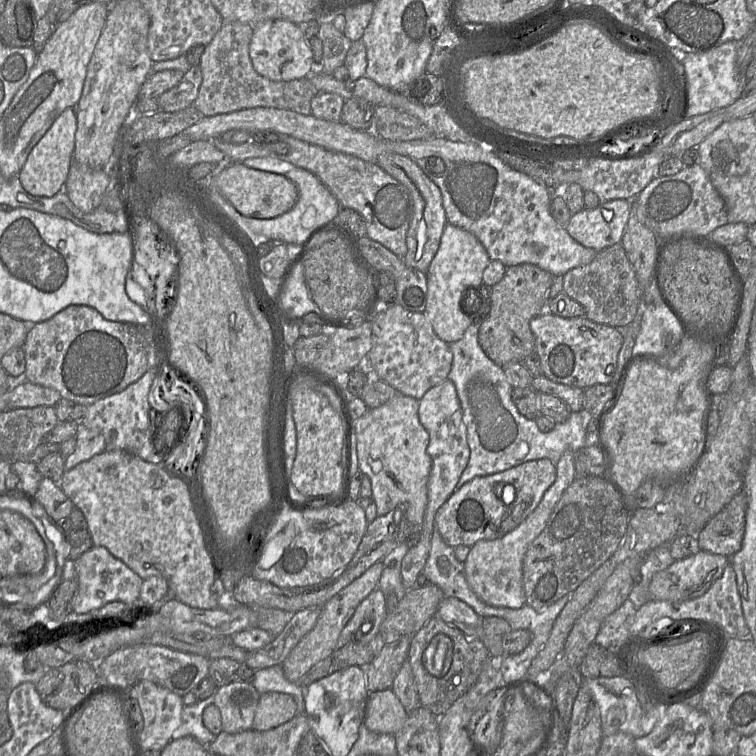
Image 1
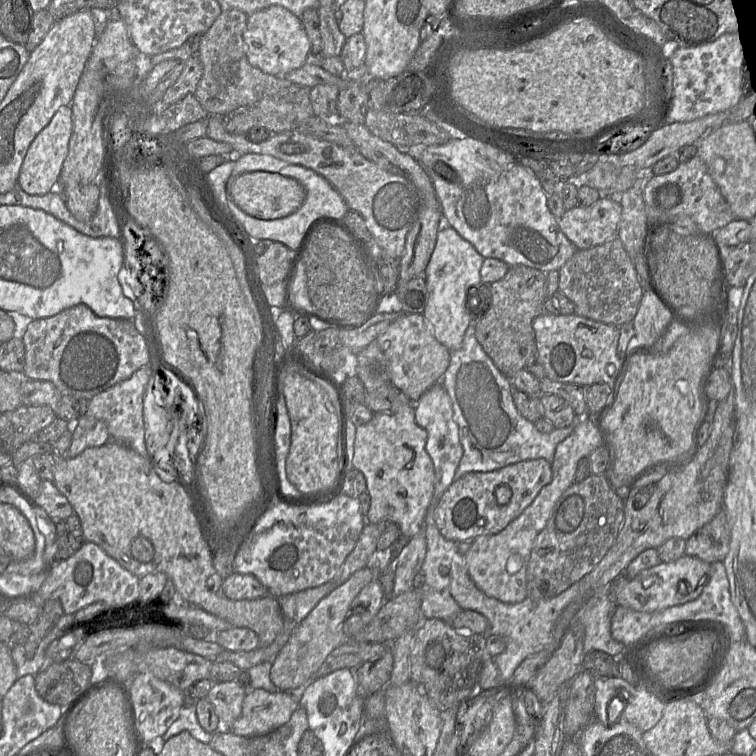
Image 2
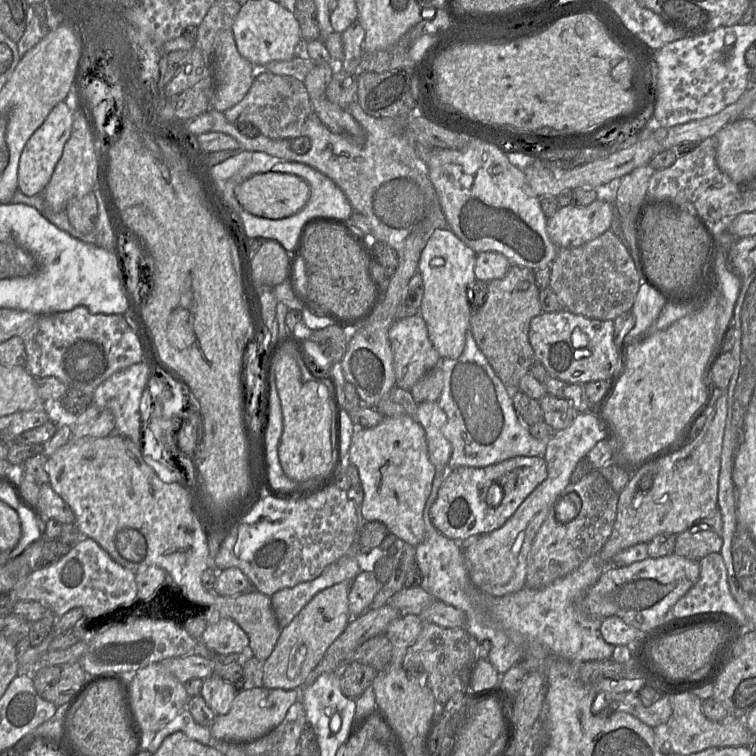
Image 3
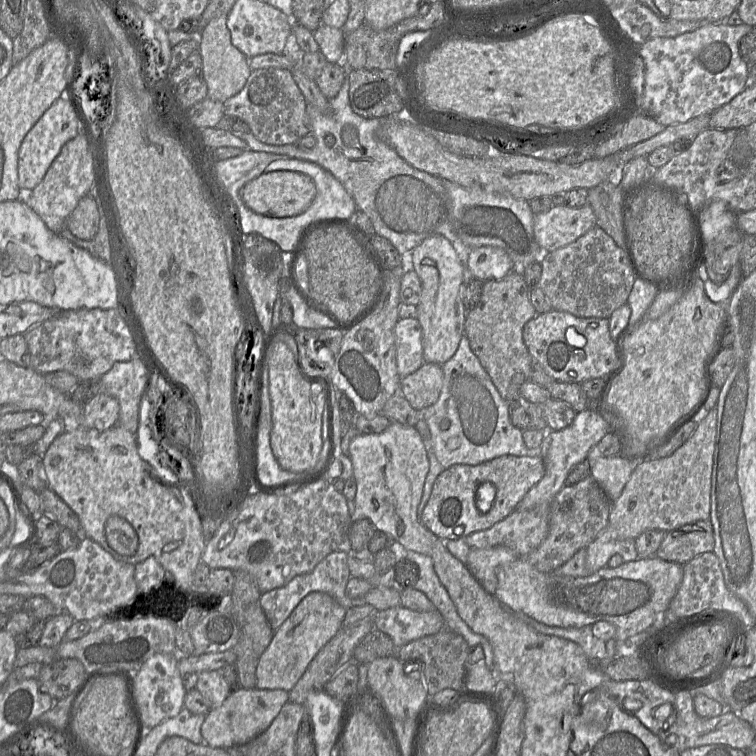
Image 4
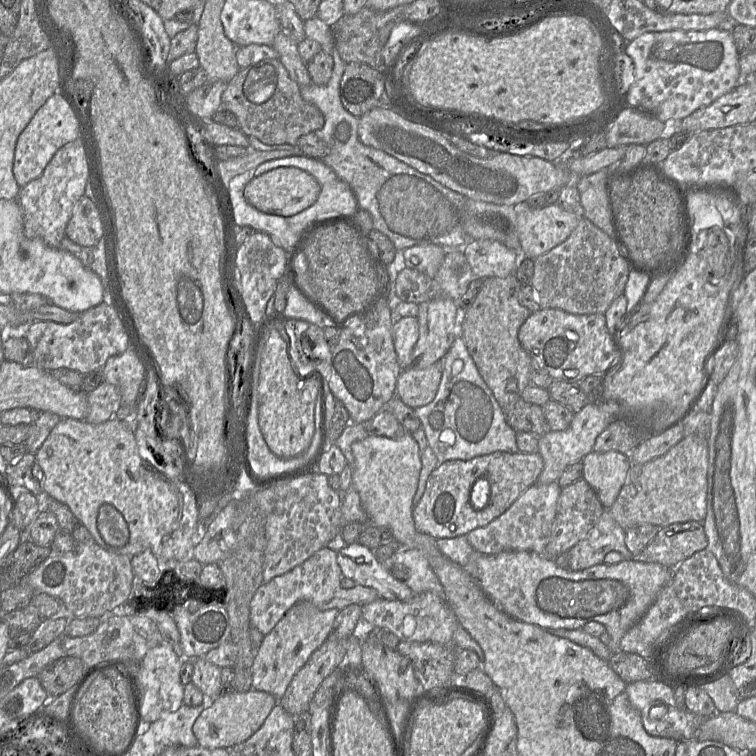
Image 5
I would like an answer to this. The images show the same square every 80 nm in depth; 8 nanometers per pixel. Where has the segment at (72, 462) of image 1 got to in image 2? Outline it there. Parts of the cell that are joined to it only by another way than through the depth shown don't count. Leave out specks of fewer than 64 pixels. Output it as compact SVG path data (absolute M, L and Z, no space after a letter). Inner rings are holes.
M84 415L72 424L72 440L65 457L74 458L90 447L99 447L109 442L106 424L91 415Z

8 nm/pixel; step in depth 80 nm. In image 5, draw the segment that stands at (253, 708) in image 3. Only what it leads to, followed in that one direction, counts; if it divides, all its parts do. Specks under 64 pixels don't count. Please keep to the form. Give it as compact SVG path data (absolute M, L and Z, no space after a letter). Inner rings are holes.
M250 689L247 692L223 691L211 701L193 724L198 746L208 749L230 749L249 739L264 723L278 700L271 694Z

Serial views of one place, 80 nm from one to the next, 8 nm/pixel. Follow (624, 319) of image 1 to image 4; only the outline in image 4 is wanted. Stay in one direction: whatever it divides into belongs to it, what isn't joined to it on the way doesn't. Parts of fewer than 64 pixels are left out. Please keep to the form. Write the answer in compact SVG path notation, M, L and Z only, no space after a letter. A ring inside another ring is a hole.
M594 226L571 244L548 253L541 261L538 287L552 310L582 318L607 318L628 301L637 278L635 261L600 227Z

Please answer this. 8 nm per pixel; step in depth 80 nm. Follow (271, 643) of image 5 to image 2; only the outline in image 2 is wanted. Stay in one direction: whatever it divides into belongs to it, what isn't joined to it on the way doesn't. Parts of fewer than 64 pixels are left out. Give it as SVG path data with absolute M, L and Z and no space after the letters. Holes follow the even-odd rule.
M364 567L323 597L313 610L296 626L288 642L272 661L270 679L281 691L298 693L309 683L326 657L345 642L344 621L354 598L374 578L373 571Z

